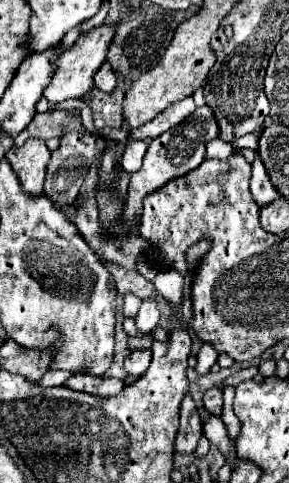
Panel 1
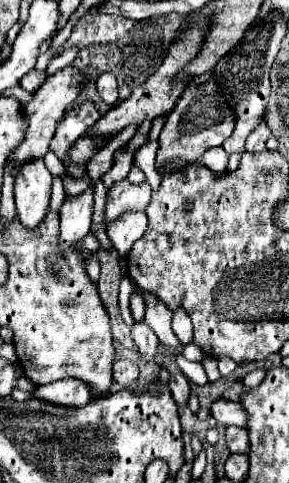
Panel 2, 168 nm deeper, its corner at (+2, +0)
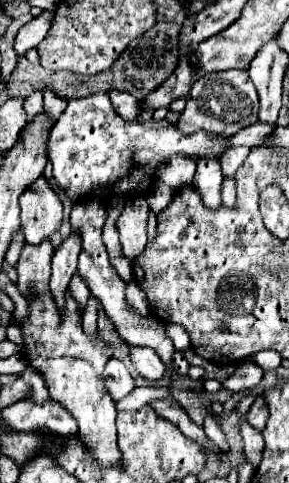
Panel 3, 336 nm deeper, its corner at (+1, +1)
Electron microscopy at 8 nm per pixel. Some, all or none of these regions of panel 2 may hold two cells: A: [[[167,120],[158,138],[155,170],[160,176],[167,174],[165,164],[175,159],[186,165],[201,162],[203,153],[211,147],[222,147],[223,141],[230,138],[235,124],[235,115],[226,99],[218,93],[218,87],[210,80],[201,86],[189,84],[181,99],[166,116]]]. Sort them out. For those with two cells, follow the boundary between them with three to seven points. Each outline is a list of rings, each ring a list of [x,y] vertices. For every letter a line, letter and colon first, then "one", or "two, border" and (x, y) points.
A: one

